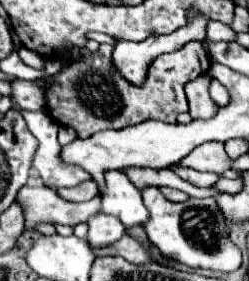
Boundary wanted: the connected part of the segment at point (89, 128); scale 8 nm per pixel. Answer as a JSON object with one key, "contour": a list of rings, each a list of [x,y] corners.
{"contour":[[[191,41],[175,53],[159,55],[149,67],[145,85],[135,87],[119,77],[119,73],[111,67],[111,51],[113,45],[101,45],[95,55],[81,49],[83,59],[69,63],[63,71],[59,71],[47,93],[47,107],[55,121],[63,127],[75,129],[81,139],[91,137],[101,129],[123,129],[147,119],[177,123],[177,115],[187,113],[187,97],[183,91],[185,83],[207,73],[211,65],[201,43]]]}

